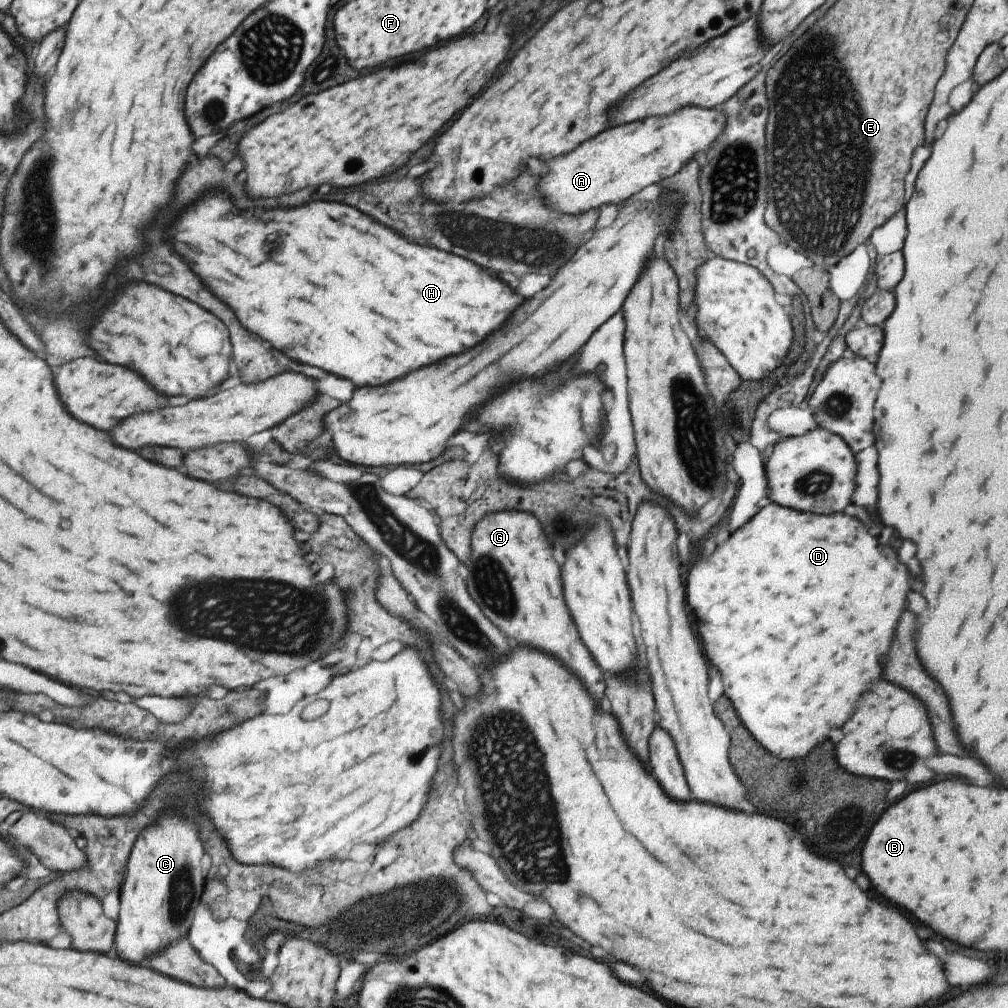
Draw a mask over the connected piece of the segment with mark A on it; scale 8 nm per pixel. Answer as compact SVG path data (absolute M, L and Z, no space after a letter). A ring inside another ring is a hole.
M689 107L673 114L671 118L645 118L643 122L633 122L611 130L603 130L603 134L601 132L595 134L595 138L581 142L571 152L557 158L547 158L545 162L547 170L538 176L536 192L539 192L540 200L549 210L570 217L577 217L585 213L585 210L597 208L601 204L615 204L615 202L627 200L637 190L675 174L685 162L694 159L695 152L706 153L708 146L715 141L721 129L726 130L727 123L724 120L724 115L718 108Z

